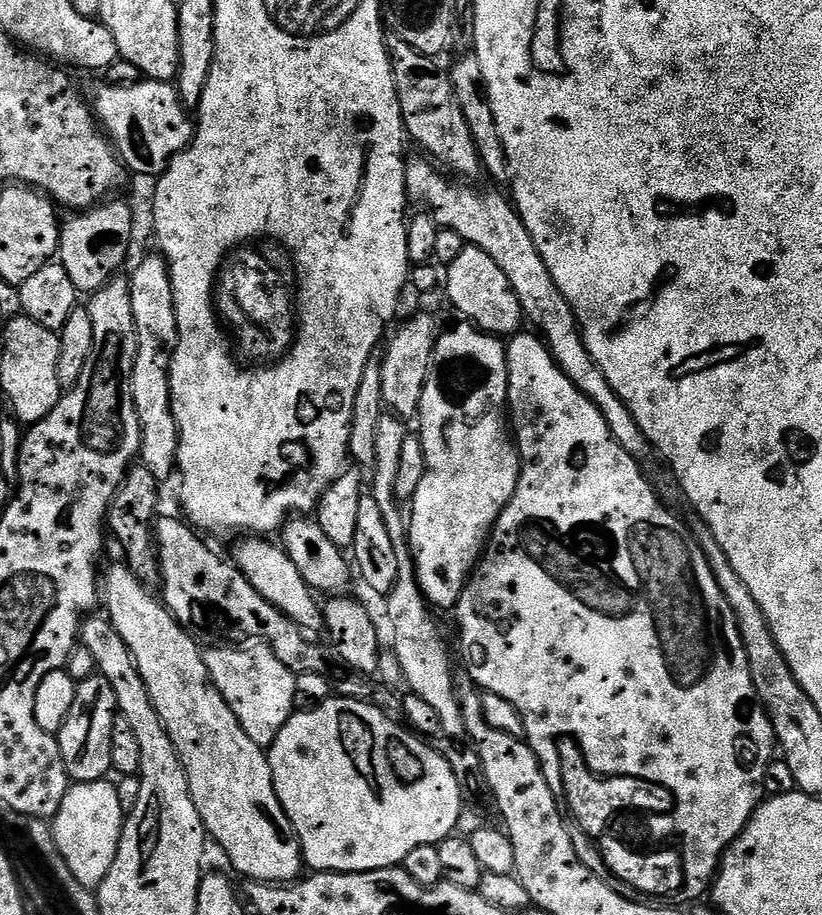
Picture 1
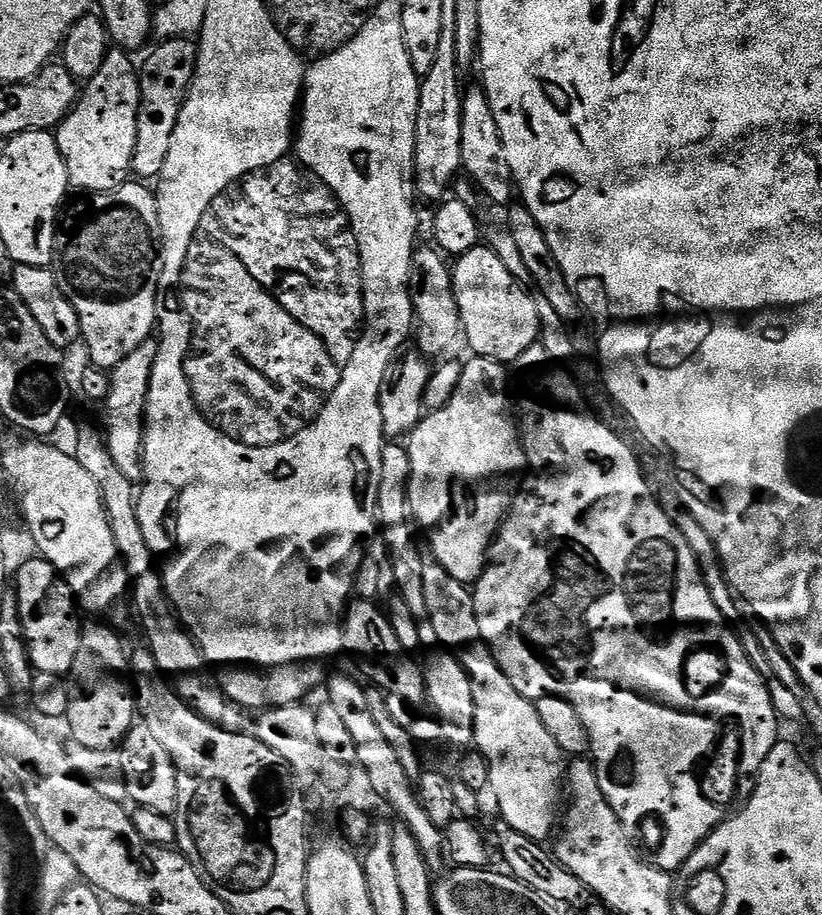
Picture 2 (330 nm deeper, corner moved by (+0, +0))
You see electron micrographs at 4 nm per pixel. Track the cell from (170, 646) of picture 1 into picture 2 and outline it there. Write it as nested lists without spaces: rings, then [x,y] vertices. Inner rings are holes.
[[[28,438],[25,444],[12,444],[4,452],[4,468],[8,471],[8,476],[12,479],[12,484],[16,487],[16,492],[20,496],[24,496],[20,500],[20,508],[24,511],[24,520],[28,523],[28,532],[32,535],[32,540],[36,543],[36,548],[43,559],[49,560],[56,571],[60,573],[61,577],[70,586],[72,595],[76,597],[79,607],[84,608],[88,612],[108,612],[120,599],[127,597],[130,592],[130,581],[128,579],[128,572],[124,569],[124,562],[120,558],[120,551],[114,542],[114,534],[110,534],[110,522],[108,515],[104,509],[102,502],[102,494],[98,490],[98,482],[94,482],[94,478],[90,478],[90,474],[86,474],[86,470],[82,470],[82,466],[76,460],[75,455],[63,452],[60,448],[55,448],[54,445],[48,444],[52,442],[41,442],[36,438]]]

